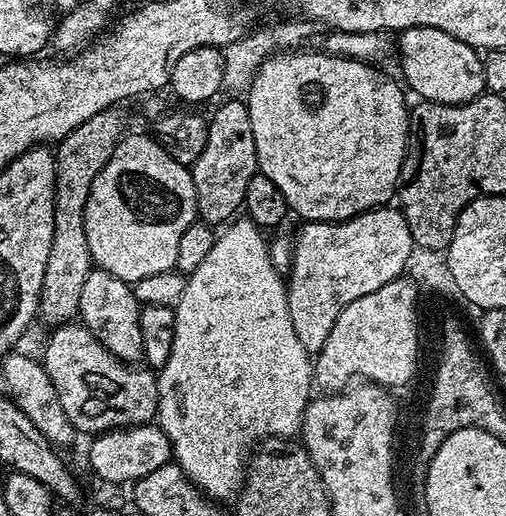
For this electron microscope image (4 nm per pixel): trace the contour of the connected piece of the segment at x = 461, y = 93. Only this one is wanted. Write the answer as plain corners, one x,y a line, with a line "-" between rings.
405,28
399,33
398,40
400,40
400,72
405,80
403,83
409,89
412,87
420,95
421,101
433,104
465,104
485,91
482,74
484,61
481,53
466,42
433,28

